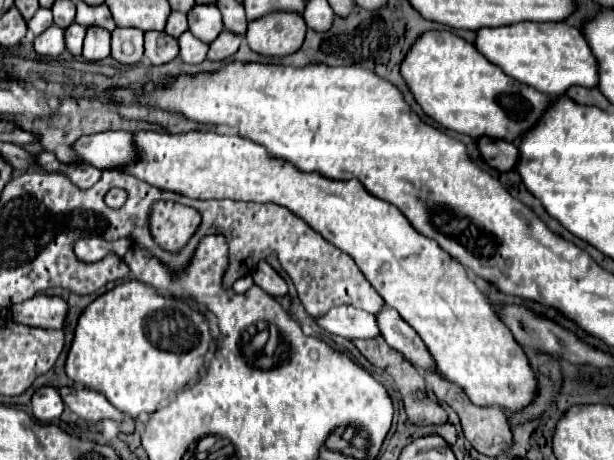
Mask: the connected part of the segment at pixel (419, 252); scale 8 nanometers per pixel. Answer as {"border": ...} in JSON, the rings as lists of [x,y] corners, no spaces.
{"border":[[[140,130],[134,132],[134,150],[138,152],[138,160],[116,168],[118,172],[130,174],[156,188],[184,194],[188,198],[276,202],[300,216],[330,244],[356,260],[358,268],[384,298],[386,306],[394,308],[420,334],[444,378],[458,384],[476,406],[500,406],[516,414],[536,400],[538,380],[524,350],[518,346],[514,336],[510,336],[502,320],[498,320],[498,314],[494,312],[486,296],[476,288],[466,268],[456,258],[450,258],[432,238],[426,238],[424,234],[414,230],[414,226],[396,206],[372,196],[360,184],[360,180],[354,178],[346,182],[326,178],[318,172],[302,172],[282,158],[270,158],[260,144],[250,144],[250,140],[242,140],[240,136],[218,134],[212,130],[190,130],[180,134]]]}

